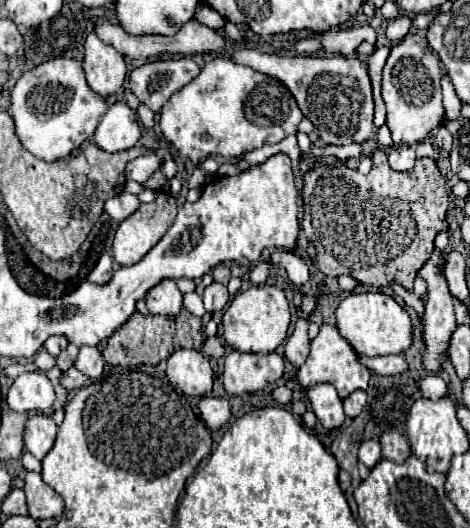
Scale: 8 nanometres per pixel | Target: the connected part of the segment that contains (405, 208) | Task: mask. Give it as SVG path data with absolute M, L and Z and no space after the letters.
M379 146L373 152L373 168L371 172L359 174L359 170L349 168L345 162L335 166L327 166L321 170L307 170L303 174L303 230L307 230L307 222L311 222L309 242L315 246L317 268L327 276L343 276L351 274L365 286L389 286L391 280L397 280L407 290L413 290L413 278L417 270L425 264L429 254L435 250L435 234L441 230L445 212L447 212L449 196L445 190L445 178L441 174L435 160L417 158L417 164L409 172L397 172L389 166L385 150Z

